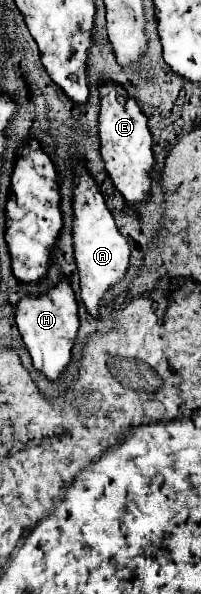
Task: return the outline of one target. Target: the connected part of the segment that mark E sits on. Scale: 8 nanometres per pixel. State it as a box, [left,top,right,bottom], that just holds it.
[99,82,155,208]

